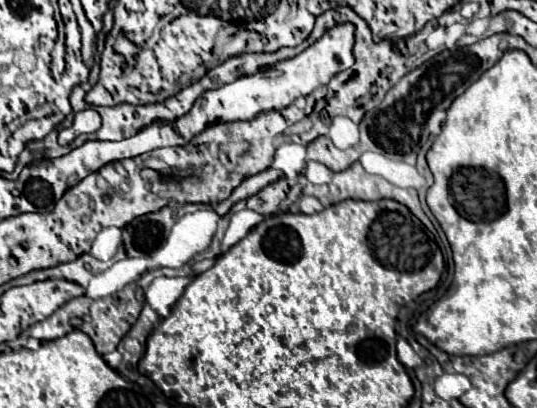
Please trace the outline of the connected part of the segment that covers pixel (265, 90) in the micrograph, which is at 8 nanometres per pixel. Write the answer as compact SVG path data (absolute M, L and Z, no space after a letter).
M338 23L296 57L284 59L274 67L264 67L254 75L246 75L218 89L210 89L204 95L200 95L194 107L186 115L178 117L174 123L150 123L138 133L154 133L154 143L158 133L158 147L186 145L194 135L204 131L214 121L242 121L242 119L254 119L260 111L270 111L270 109L280 111L292 105L298 97L308 95L320 85L326 85L336 73L352 67L354 65L352 45L354 45L354 25Z

